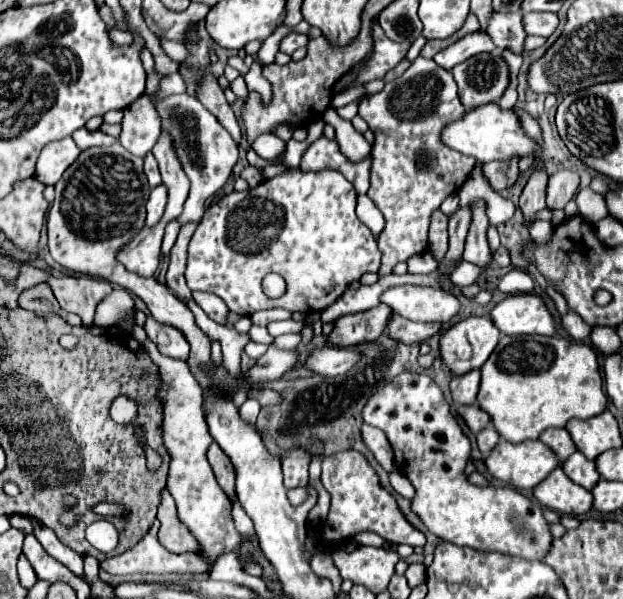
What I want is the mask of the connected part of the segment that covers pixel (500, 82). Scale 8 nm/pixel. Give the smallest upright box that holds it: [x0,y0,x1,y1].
[452,53,510,109]

